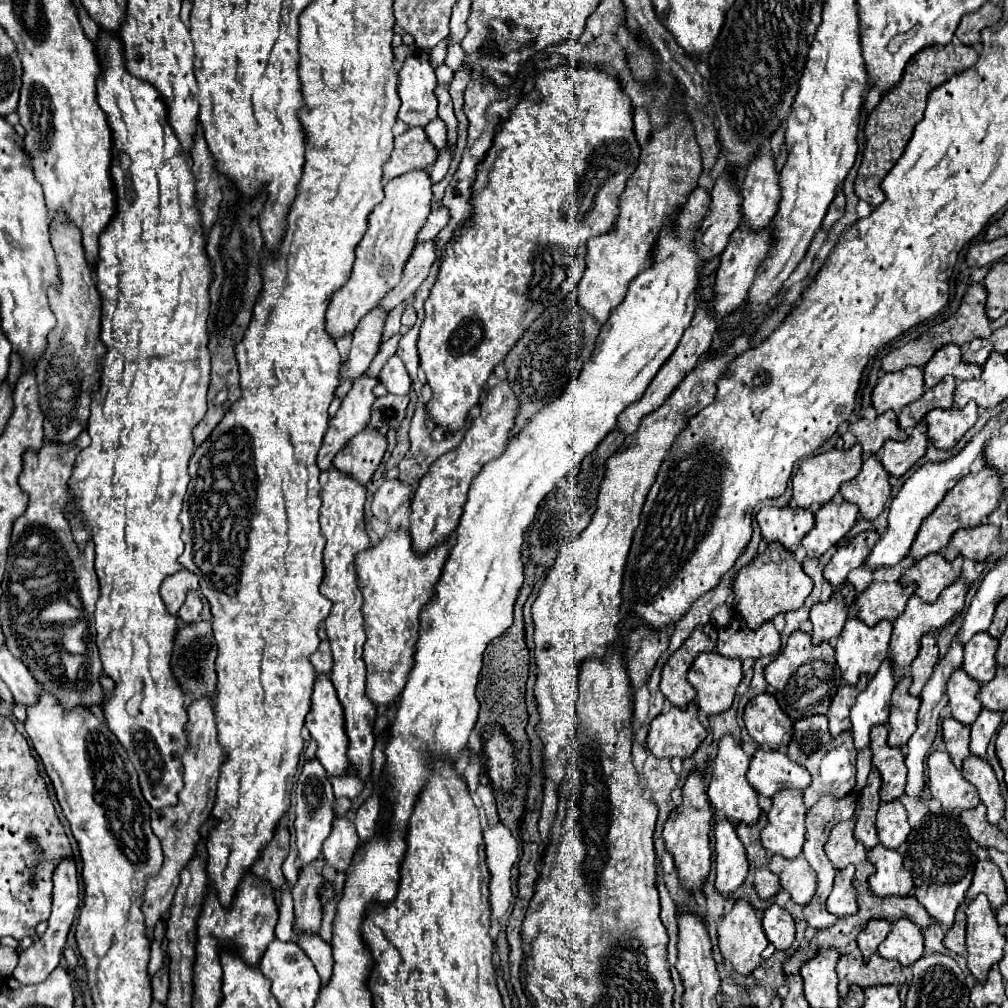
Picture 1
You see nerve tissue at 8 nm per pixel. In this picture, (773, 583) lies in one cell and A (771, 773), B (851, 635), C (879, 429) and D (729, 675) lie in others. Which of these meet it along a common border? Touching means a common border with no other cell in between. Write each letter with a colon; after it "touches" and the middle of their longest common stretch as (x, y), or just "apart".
A: apart
B: apart
C: apart
D: apart

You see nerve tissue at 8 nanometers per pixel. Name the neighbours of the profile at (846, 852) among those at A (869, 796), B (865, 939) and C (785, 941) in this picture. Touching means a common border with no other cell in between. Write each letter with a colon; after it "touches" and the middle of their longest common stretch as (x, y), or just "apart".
A: touches (855, 838)
B: apart
C: apart

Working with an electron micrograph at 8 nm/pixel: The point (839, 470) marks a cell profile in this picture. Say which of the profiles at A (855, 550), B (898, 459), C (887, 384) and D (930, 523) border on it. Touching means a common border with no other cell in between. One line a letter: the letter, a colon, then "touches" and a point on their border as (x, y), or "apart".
A: apart
B: apart
C: apart
D: apart

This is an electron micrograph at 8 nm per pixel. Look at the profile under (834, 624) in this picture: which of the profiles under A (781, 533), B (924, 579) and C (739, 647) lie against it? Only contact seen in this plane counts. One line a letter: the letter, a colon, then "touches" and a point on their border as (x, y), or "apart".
A: apart
B: apart
C: apart

